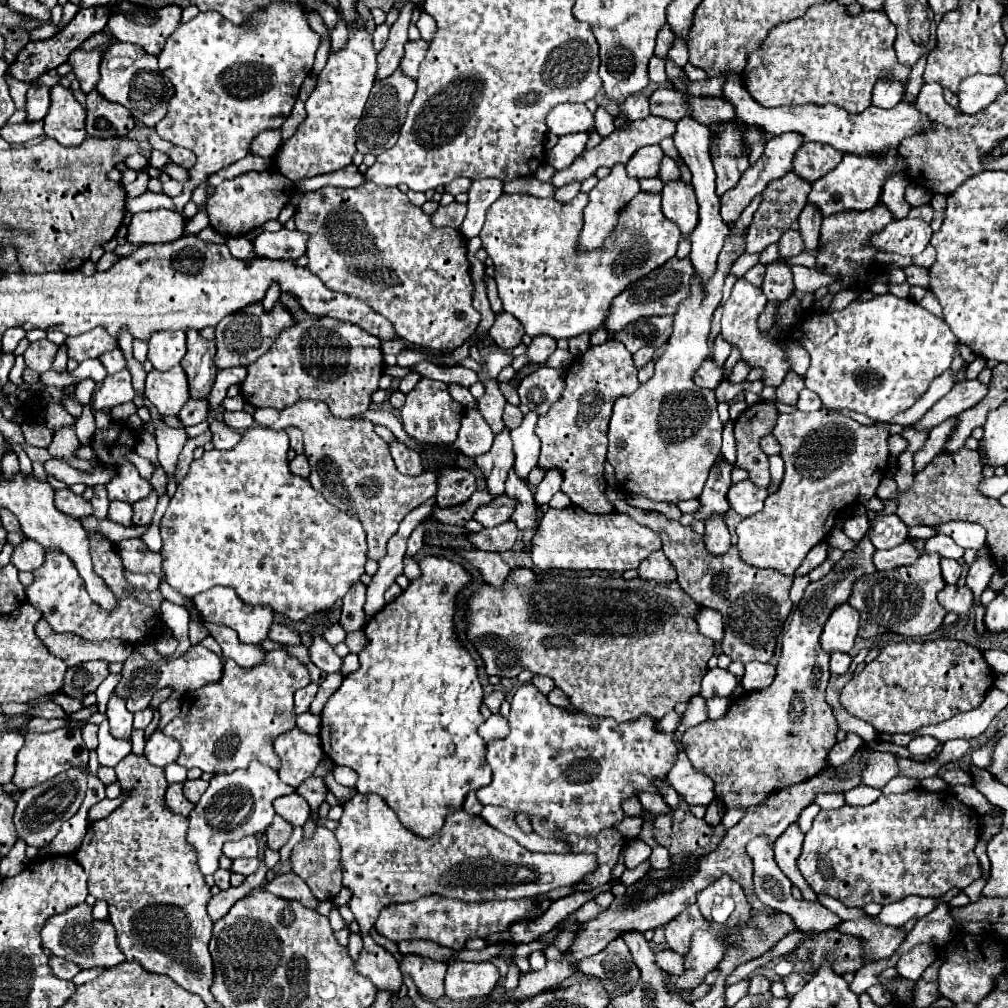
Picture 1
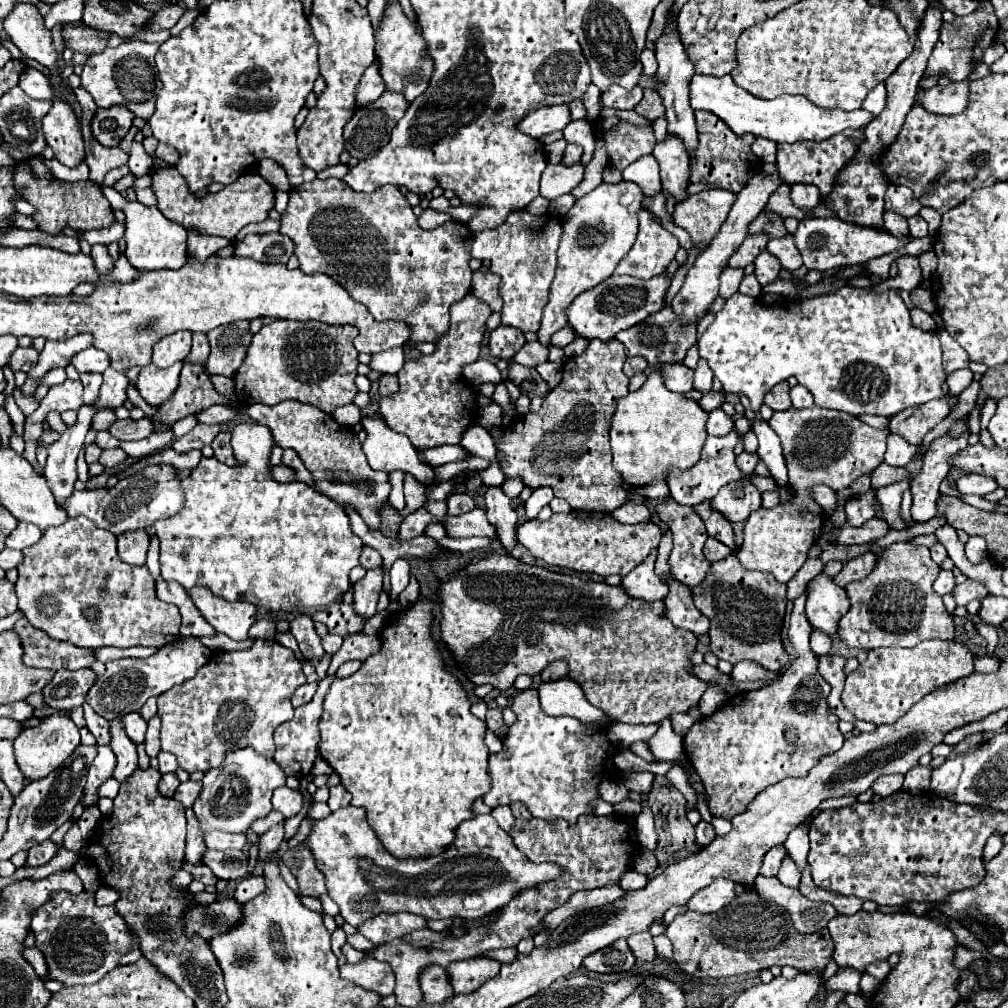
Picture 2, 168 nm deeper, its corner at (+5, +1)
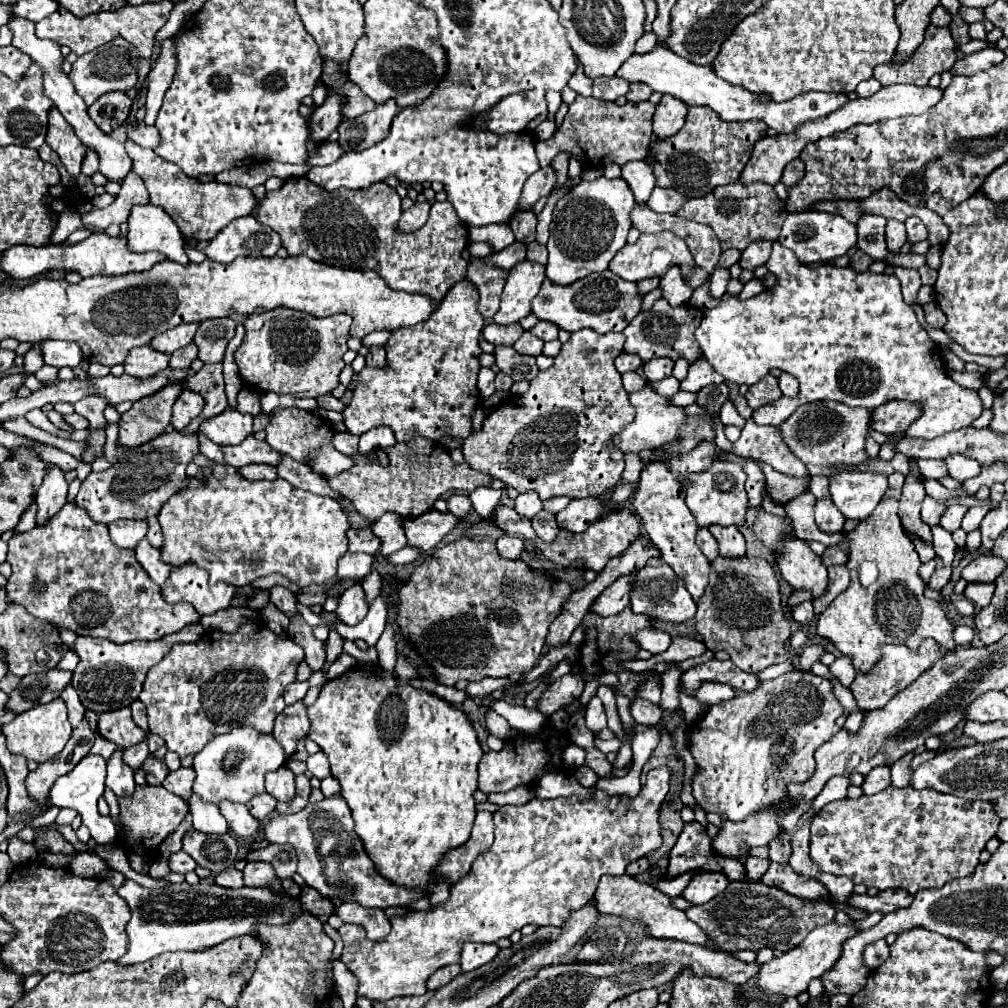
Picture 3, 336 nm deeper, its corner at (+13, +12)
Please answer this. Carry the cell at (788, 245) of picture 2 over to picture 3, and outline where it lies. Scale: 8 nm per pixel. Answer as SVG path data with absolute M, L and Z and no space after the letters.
M779 240L773 242L767 268L777 276L775 288L763 290L749 300L739 300L737 294L723 294L719 306L707 310L695 330L695 340L703 356L725 382L751 386L767 376L771 368L789 372L799 380L799 396L781 398L753 412L757 424L779 426L797 406L815 400L837 400L847 406L863 406L869 410L889 400L913 400L921 404L922 414L909 426L906 436L933 439L971 426L983 412L977 392L959 386L947 376L941 354L935 354L937 344L917 322L913 308L903 300L897 276L873 274L869 270L851 272L851 268L837 268L831 264L807 268L805 264L799 264L797 256L789 248L783 248Z

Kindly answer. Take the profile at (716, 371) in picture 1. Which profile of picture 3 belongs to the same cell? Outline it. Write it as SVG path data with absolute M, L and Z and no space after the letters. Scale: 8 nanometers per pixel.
M653 358L649 362L643 364L643 372L645 372L645 378L649 382L657 382L657 380L663 380L667 376L671 376L673 372L673 360L671 358Z

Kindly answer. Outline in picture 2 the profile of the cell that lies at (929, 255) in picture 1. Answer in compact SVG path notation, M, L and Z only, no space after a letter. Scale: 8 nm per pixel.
M927 251L919 257L919 263L921 263L921 269L923 269L923 277L929 279L933 275L933 271L937 269L937 255L933 251Z

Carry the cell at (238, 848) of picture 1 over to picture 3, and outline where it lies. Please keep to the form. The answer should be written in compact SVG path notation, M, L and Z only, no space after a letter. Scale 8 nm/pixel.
M195 794L189 800L189 810L193 814L193 828L205 834L227 834L229 826L227 820L221 816L217 806L213 804L203 804L201 798Z

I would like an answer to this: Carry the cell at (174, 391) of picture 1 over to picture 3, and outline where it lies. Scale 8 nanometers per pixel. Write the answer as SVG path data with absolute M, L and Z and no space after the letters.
M149 346L133 348L125 360L125 372L129 376L137 376L139 380L153 378L157 372L165 370L169 366L169 354L157 352Z

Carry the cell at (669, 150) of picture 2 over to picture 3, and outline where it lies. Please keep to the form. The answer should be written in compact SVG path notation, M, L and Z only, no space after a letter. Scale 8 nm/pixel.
M663 96L661 104L655 110L653 116L653 134L657 140L665 140L673 136L685 122L687 106L681 104L681 100L673 96Z

